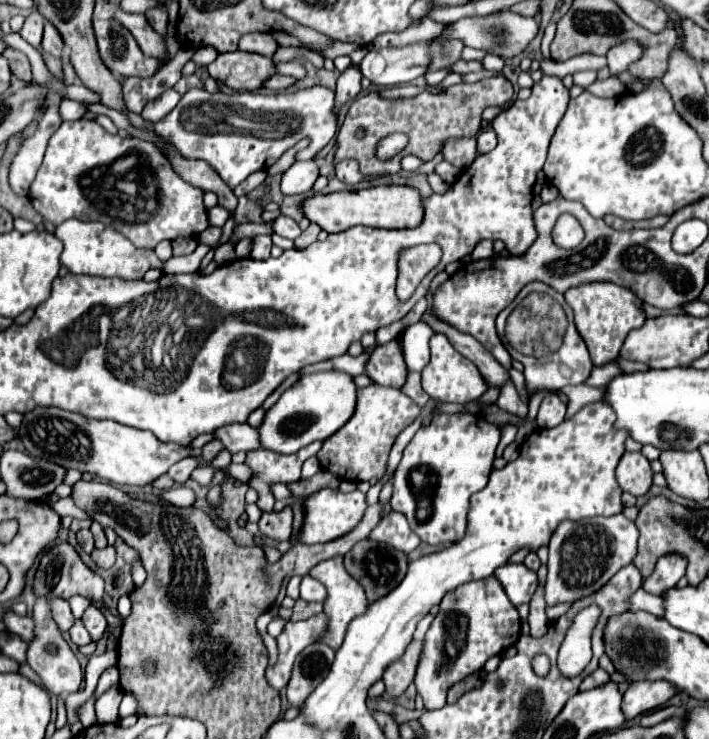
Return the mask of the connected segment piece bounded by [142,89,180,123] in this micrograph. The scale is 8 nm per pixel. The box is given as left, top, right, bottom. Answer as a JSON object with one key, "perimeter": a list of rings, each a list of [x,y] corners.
{"perimeter":[[[168,89],[166,93],[162,93],[158,99],[150,101],[144,111],[142,111],[142,117],[146,121],[152,121],[152,123],[158,123],[158,119],[164,119],[180,101],[180,95],[174,91],[174,89]]]}

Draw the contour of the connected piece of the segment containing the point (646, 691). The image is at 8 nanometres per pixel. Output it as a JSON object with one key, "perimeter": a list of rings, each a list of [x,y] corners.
{"perimeter":[[[636,681],[630,683],[622,699],[622,711],[626,719],[634,719],[650,709],[666,705],[666,701],[676,695],[676,687],[666,681]]]}

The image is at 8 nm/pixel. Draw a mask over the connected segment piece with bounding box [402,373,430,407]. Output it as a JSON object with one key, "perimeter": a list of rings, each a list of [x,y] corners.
{"perimeter":[[[410,373],[408,375],[408,381],[406,381],[406,385],[402,387],[402,393],[406,391],[406,395],[414,401],[414,403],[418,403],[418,405],[426,405],[428,403],[428,395],[426,395],[426,391],[422,391],[422,383],[420,383],[420,373]]]}

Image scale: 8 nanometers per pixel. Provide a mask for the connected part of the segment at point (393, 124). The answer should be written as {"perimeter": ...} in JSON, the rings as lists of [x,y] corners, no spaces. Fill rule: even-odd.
{"perimeter":[[[498,75],[488,77],[484,81],[478,81],[474,85],[460,83],[454,87],[448,87],[442,95],[432,93],[418,93],[416,97],[398,97],[398,99],[382,99],[378,91],[366,93],[362,97],[356,97],[350,105],[350,111],[338,131],[338,149],[334,155],[334,161],[342,159],[356,159],[360,163],[362,175],[392,175],[400,171],[400,159],[404,155],[416,155],[422,161],[430,161],[436,153],[440,153],[442,141],[448,137],[476,137],[482,123],[482,111],[490,105],[504,105],[514,95],[512,83]],[[358,131],[364,131],[364,137],[358,139]],[[400,131],[408,135],[408,145],[394,155],[390,161],[380,161],[376,157],[376,145],[382,137]]]}

